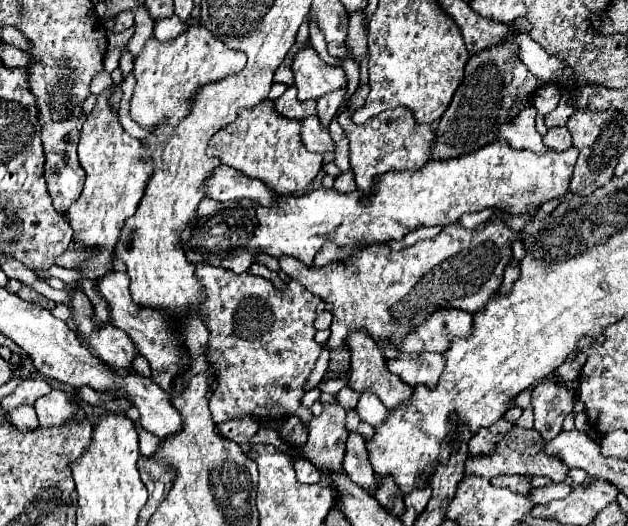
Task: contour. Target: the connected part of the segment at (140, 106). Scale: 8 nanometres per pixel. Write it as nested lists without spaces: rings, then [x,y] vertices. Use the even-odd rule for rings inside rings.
[[[190,25],[182,35],[166,43],[150,37],[140,55],[134,59],[136,87],[130,99],[130,117],[142,127],[156,127],[162,121],[178,125],[180,119],[188,115],[190,97],[194,97],[200,87],[238,73],[244,69],[244,65],[244,53],[230,51],[216,35],[200,25]]]

